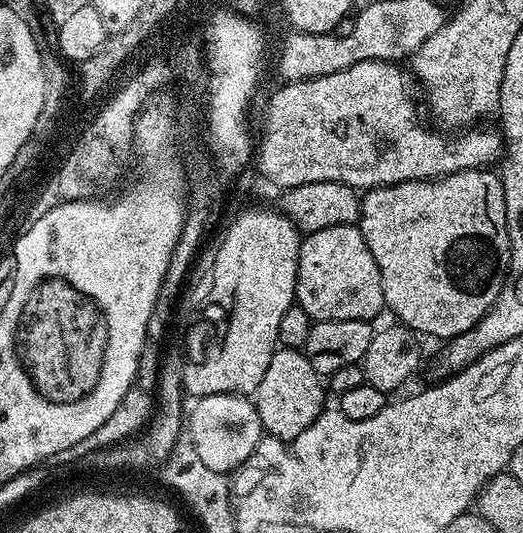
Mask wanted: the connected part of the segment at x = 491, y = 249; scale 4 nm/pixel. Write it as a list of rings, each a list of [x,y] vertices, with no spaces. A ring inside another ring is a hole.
[[[491,169],[459,170],[448,174],[445,178],[433,178],[431,180],[410,180],[398,182],[393,186],[373,186],[363,191],[359,199],[360,213],[358,225],[364,240],[370,248],[370,256],[374,256],[374,264],[378,264],[378,272],[382,276],[382,292],[384,293],[385,307],[397,314],[399,321],[417,335],[429,334],[432,338],[447,340],[466,332],[474,326],[477,320],[489,310],[498,293],[498,281],[496,282],[496,222],[488,211],[488,193],[497,189],[498,178]]]

